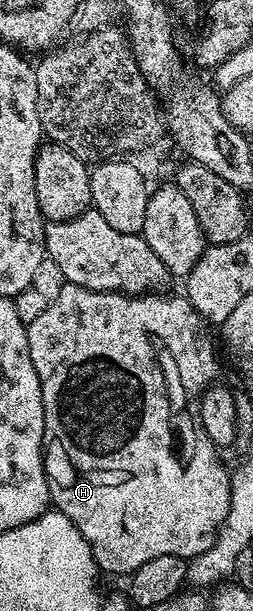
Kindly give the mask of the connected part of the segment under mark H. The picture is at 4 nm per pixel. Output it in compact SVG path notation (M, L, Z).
M64 283L61 286L61 294L57 294L57 298L52 305L48 307L38 318L33 318L33 322L27 325L27 337L29 338L29 358L33 358L33 370L37 370L37 378L41 382L41 402L43 403L43 413L45 414L45 426L43 427L43 469L47 475L47 485L51 491L51 503L58 511L63 512L73 522L73 526L77 526L77 530L81 530L81 534L85 538L85 542L89 542L89 550L93 550L93 558L95 565L99 567L100 573L107 574L112 572L115 576L126 577L128 574L135 572L141 566L145 566L145 562L149 562L152 558L161 558L161 554L169 554L170 556L179 556L183 560L190 562L194 556L199 556L203 552L208 552L213 546L215 535L218 534L221 525L226 524L227 515L229 514L229 502L231 501L231 478L232 473L227 472L227 468L223 465L220 449L209 438L209 434L205 434L205 430L201 426L201 397L206 388L216 383L217 376L215 371L218 370L219 364L215 361L215 344L217 348L217 340L211 337L212 329L201 314L197 314L197 310L193 310L193 306L187 301L186 295L179 296L159 296L163 294L140 294L138 296L128 296L126 292L98 292L97 290L89 290L85 286L77 286L76 284Z

